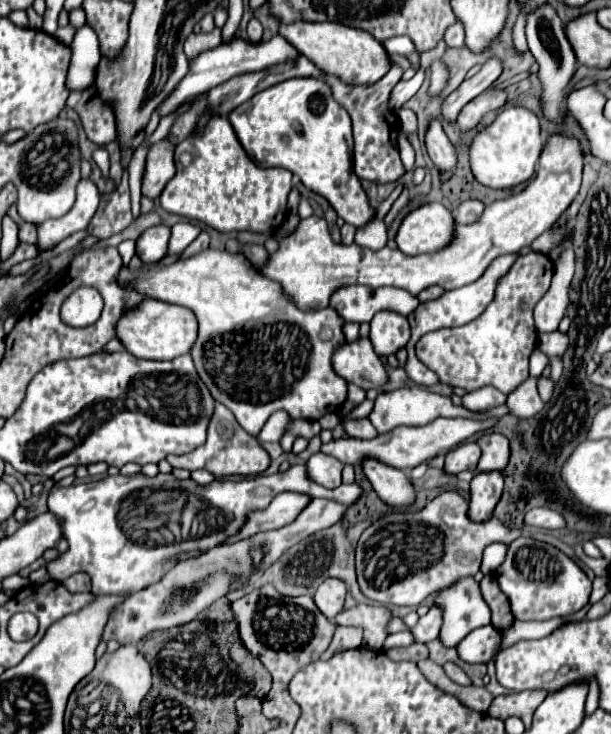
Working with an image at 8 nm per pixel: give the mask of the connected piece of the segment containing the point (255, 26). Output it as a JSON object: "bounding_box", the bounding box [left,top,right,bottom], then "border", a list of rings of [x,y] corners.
{"bounding_box":[248,18,262,44],"border":[[[252,18],[248,24],[248,40],[252,44],[260,44],[260,40],[262,40],[262,24],[256,18]]]}

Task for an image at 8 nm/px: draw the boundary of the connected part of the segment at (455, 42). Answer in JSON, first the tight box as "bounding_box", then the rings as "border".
{"bounding_box":[444,22,464,48],"border":[[[460,22],[452,24],[446,30],[444,42],[446,42],[446,48],[460,48],[460,46],[464,46],[464,28],[460,26]]]}

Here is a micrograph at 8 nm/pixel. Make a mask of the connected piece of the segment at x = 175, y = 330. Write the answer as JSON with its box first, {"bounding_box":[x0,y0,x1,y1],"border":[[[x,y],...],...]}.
{"bounding_box":[116,300,196,360],"border":[[[144,300],[138,306],[122,312],[116,322],[116,338],[124,344],[126,352],[144,360],[172,360],[180,354],[188,354],[196,340],[196,318],[182,306],[168,306],[156,300]]]}

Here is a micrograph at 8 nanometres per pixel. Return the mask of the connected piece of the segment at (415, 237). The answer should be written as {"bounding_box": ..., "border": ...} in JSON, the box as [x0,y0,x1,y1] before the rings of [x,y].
{"bounding_box":[396,202,454,256],"border":[[[440,202],[424,204],[404,216],[396,234],[398,250],[410,256],[440,250],[448,244],[452,226],[454,218]]]}

